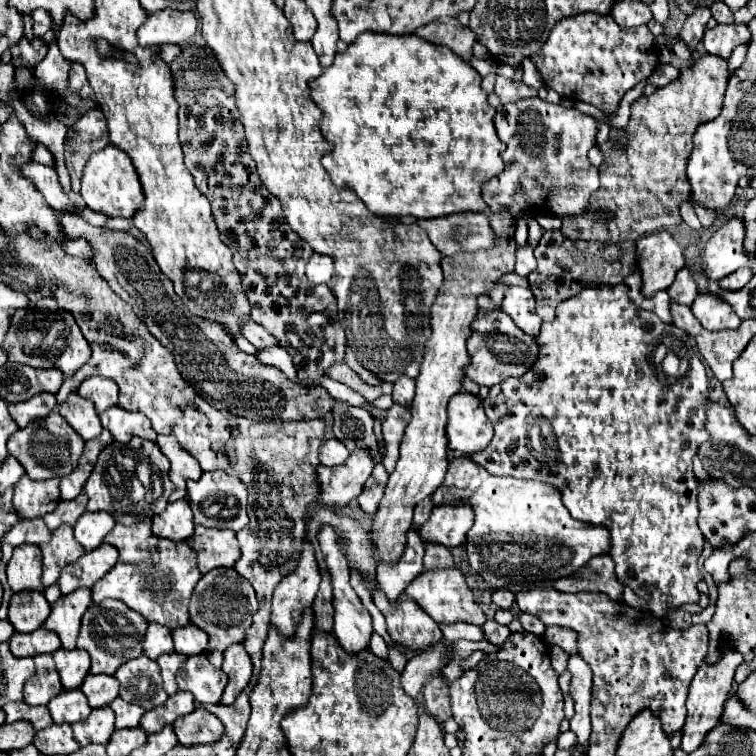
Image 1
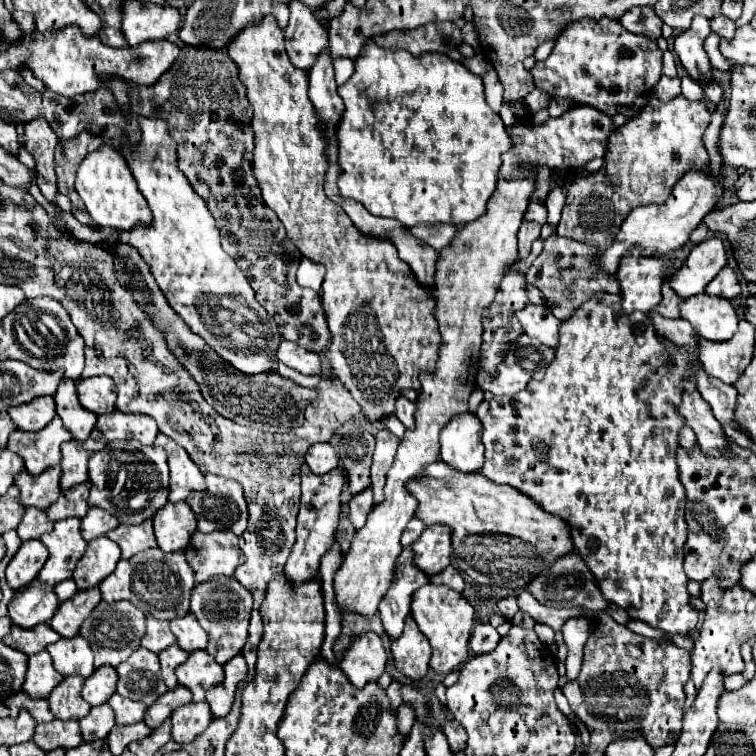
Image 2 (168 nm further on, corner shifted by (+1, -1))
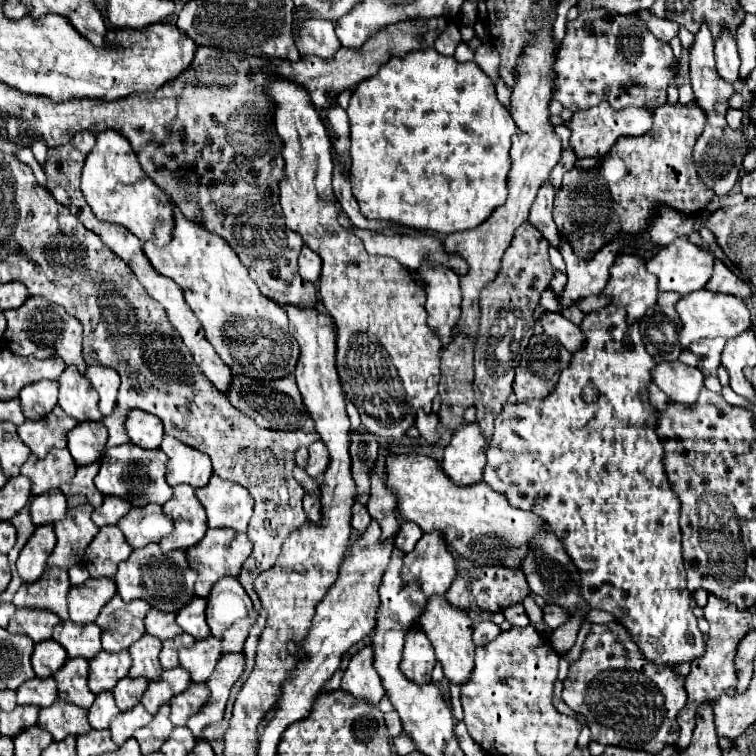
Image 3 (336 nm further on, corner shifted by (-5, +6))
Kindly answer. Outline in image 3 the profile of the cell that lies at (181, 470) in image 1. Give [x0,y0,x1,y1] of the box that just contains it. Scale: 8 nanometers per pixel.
[160,436,212,488]

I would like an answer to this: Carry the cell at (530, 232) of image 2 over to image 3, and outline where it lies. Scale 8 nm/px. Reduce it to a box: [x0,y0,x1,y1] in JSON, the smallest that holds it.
[530,180,558,248]

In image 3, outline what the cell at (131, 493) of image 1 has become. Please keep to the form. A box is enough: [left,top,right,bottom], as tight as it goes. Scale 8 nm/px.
[96,442,172,506]

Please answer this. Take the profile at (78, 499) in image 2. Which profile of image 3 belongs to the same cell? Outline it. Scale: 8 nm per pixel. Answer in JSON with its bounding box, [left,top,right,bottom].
[62,462,104,508]

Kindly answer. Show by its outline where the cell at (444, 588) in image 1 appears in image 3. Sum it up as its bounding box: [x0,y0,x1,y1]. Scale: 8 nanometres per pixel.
[420,596,476,684]

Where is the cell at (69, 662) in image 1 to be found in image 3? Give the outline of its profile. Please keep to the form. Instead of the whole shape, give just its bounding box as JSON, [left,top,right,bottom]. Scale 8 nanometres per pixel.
[54,620,102,660]

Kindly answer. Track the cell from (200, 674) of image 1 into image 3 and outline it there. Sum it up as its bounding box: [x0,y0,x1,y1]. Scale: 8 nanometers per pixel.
[180,636,222,684]

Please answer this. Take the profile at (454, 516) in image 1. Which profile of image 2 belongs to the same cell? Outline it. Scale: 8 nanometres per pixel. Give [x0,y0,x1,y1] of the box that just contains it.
[412,525,452,577]

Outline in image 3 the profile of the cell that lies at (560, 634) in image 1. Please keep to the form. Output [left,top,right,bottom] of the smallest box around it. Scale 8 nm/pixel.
[544,604,570,630]

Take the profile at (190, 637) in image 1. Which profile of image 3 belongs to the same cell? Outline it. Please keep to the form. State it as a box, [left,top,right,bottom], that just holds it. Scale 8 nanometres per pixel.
[176,596,210,640]

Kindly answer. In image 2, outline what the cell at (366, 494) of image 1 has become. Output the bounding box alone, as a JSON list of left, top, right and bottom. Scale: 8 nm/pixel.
[348,487,372,529]

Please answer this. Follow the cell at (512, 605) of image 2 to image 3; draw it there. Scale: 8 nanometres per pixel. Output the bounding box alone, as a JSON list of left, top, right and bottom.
[504,604,530,626]

